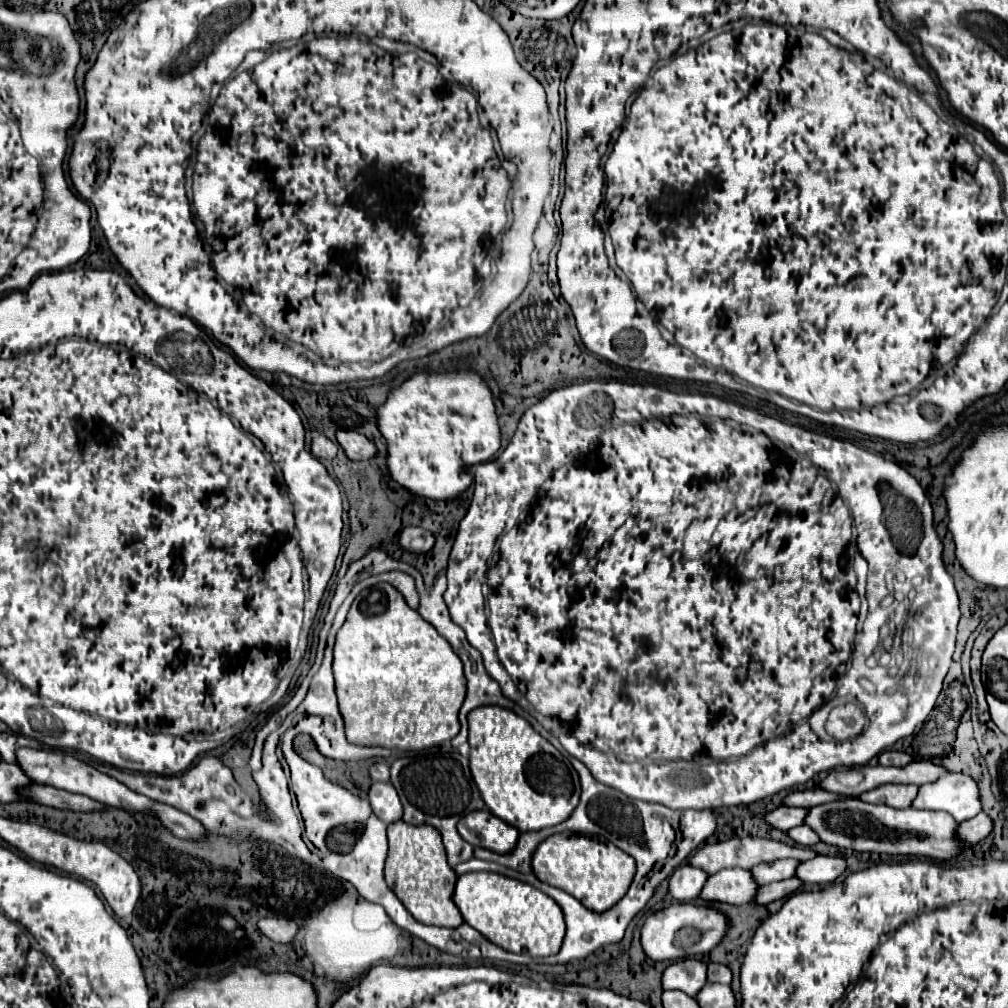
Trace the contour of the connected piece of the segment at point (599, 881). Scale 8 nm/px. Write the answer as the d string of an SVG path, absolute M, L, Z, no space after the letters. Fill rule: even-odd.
M553 834L533 854L533 874L555 888L565 890L593 912L615 906L629 890L635 876L635 860L611 842L597 842L583 834Z

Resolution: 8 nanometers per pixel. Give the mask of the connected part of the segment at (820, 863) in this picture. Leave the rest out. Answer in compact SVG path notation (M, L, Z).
M815 856L813 860L801 862L797 876L809 884L829 884L837 880L847 868L847 862L839 856Z

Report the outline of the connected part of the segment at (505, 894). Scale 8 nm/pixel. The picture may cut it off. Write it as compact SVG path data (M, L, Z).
M469 872L457 878L453 898L469 926L509 952L527 954L533 958L553 956L563 944L565 918L561 906L531 884L495 872Z

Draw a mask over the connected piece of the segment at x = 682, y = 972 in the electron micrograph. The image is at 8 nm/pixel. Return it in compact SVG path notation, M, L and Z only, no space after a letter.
M685 958L667 966L663 972L663 988L665 990L683 990L689 996L697 996L697 992L707 984L707 964L703 960Z

